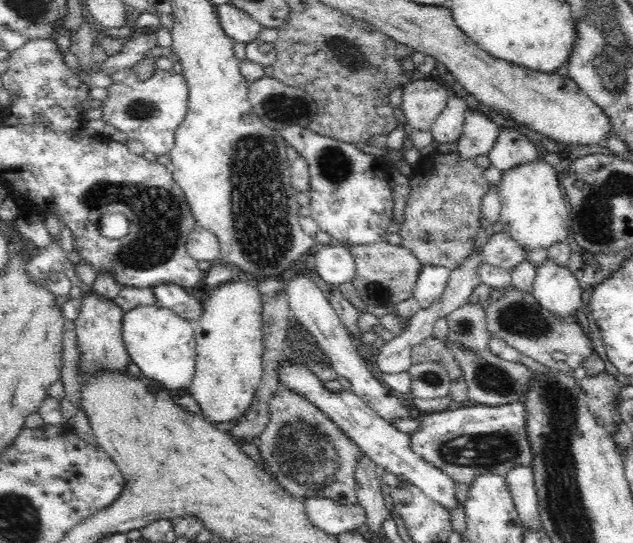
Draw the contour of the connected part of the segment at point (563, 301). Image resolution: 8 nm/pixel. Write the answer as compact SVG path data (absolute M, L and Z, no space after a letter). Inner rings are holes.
M550 259L536 269L532 290L534 299L558 321L578 322L578 308L583 308L582 288L574 274L564 267L554 265Z

